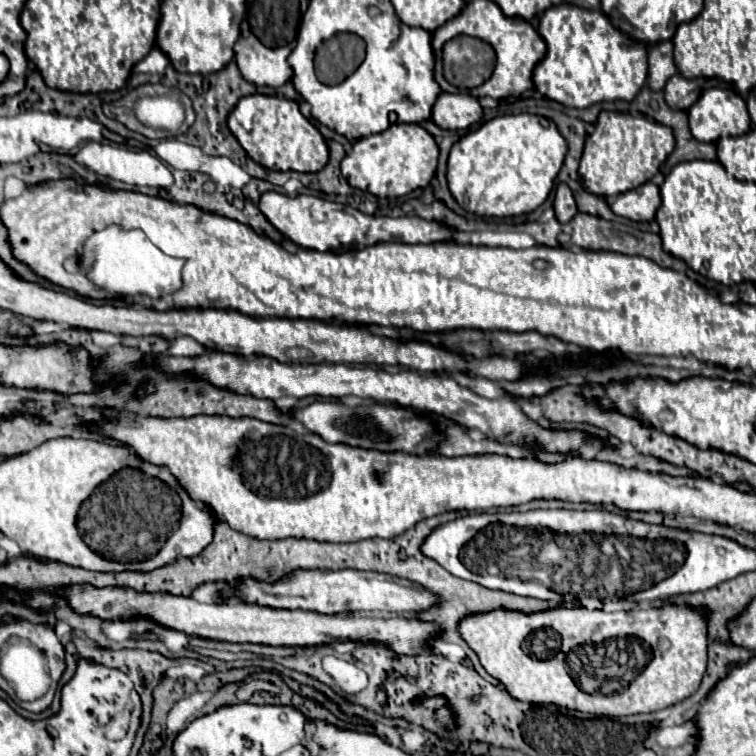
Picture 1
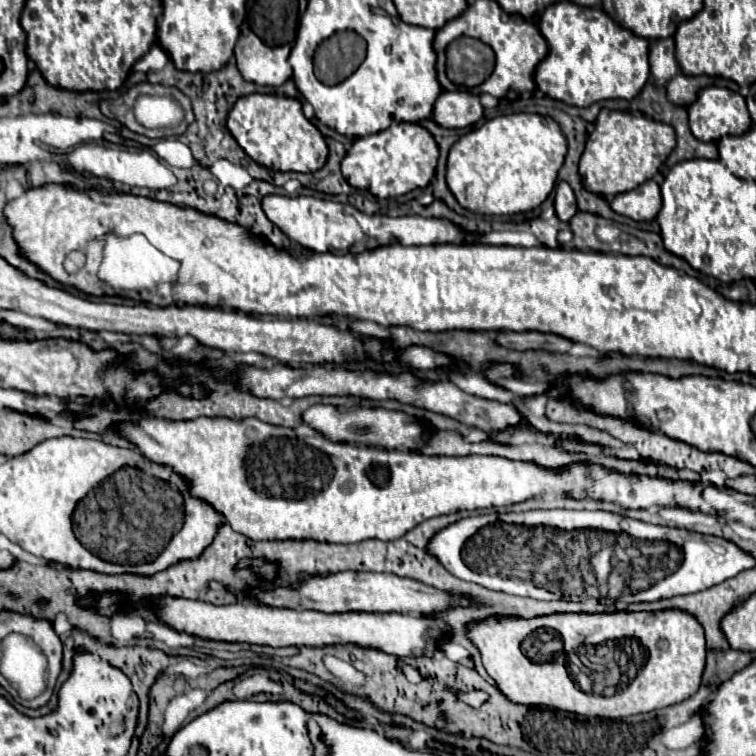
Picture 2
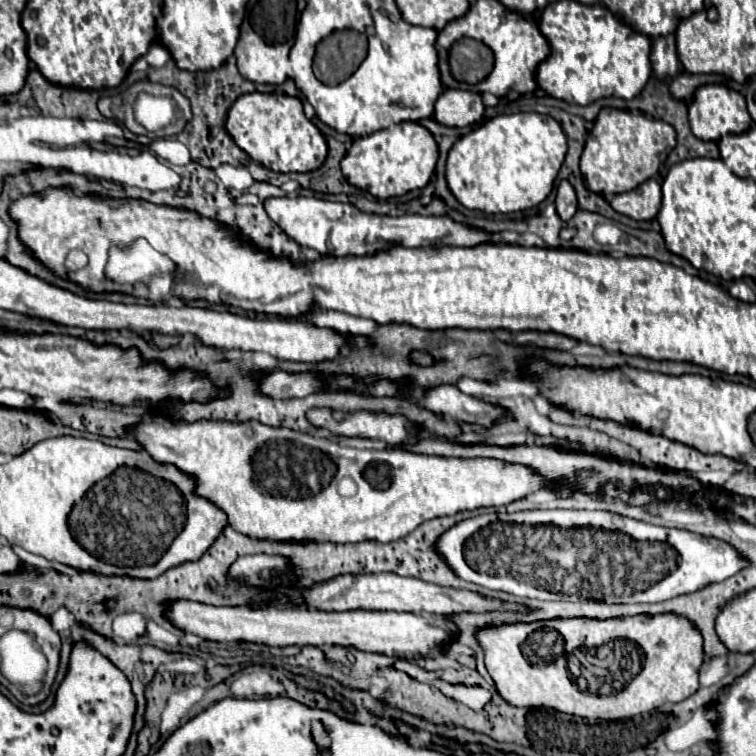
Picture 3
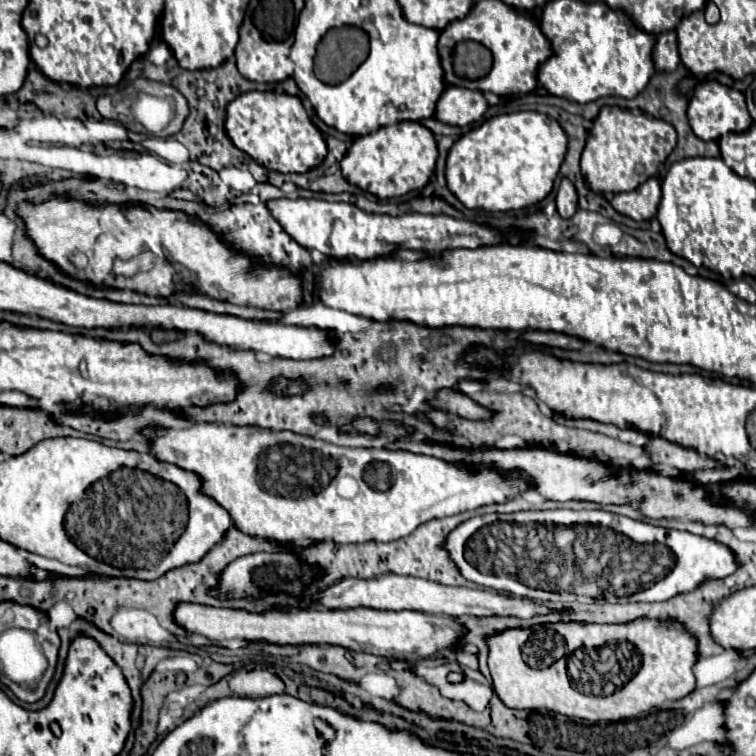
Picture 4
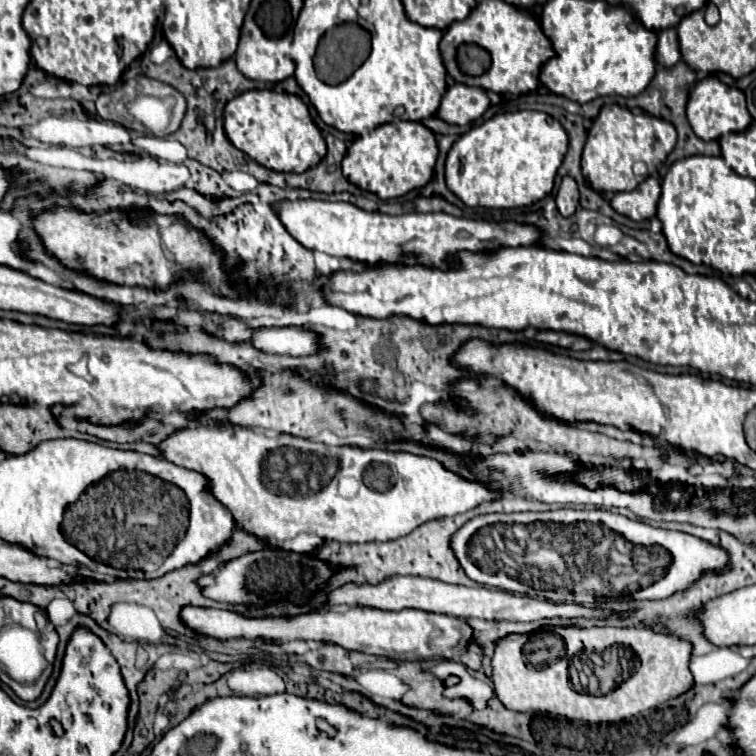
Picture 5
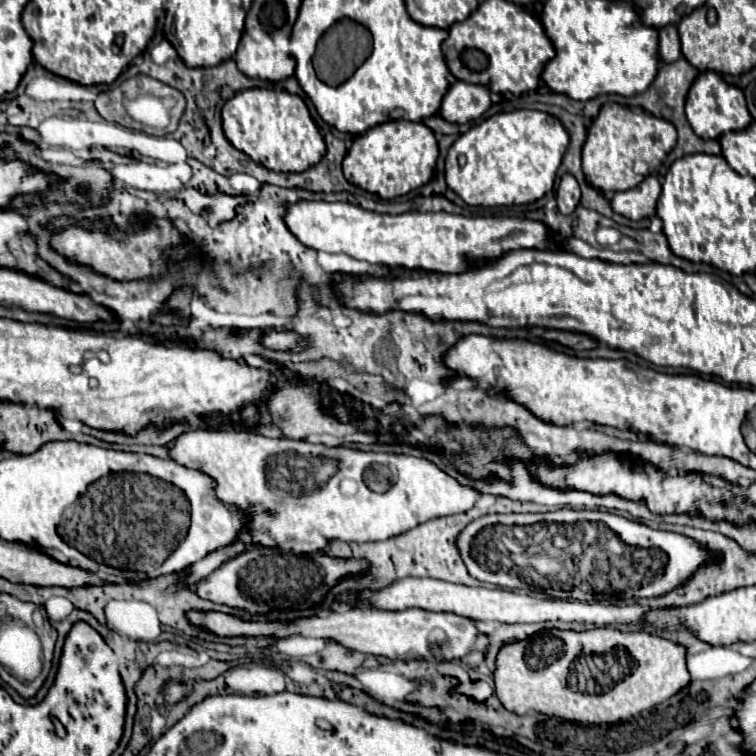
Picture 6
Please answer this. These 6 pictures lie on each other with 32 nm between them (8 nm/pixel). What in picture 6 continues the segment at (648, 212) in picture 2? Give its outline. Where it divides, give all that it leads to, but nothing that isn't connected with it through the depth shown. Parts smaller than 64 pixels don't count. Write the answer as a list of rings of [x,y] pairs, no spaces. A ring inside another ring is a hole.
[[[650,174],[636,188],[614,192],[610,204],[614,212],[630,220],[640,220],[640,218],[654,216],[658,196],[660,196],[660,182],[656,176]]]

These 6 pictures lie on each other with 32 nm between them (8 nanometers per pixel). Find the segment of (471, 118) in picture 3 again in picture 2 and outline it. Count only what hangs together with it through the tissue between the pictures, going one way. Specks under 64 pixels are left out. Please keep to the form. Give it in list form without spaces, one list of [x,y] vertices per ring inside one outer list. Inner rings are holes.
[[[442,92],[434,104],[432,120],[444,128],[466,128],[482,118],[480,98],[472,92]]]

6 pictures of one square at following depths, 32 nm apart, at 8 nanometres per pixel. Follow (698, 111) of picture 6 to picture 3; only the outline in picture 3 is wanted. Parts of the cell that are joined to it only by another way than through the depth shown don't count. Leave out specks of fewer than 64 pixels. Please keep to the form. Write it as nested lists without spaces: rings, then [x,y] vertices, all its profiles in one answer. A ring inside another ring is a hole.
[[[720,84],[700,86],[698,92],[694,92],[694,100],[688,104],[688,116],[690,116],[690,128],[694,136],[700,140],[714,140],[714,142],[724,134],[742,134],[752,124],[752,118],[746,110],[744,96]]]

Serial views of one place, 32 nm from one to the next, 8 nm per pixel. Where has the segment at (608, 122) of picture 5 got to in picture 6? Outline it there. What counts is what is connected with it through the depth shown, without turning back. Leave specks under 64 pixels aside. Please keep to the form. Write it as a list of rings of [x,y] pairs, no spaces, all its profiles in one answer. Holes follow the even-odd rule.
[[[608,102],[594,118],[586,144],[582,148],[582,168],[586,180],[600,192],[618,192],[638,186],[644,176],[634,174],[634,162],[644,160],[648,166],[666,158],[676,144],[676,128],[648,112],[636,112],[632,108]]]

